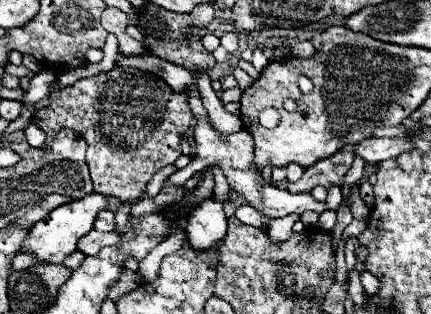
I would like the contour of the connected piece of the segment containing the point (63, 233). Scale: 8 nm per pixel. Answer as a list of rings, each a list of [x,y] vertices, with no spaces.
[[[93,192],[91,196],[85,196],[83,200],[71,200],[71,204],[63,204],[63,208],[55,208],[53,212],[49,212],[47,220],[39,220],[39,224],[31,228],[29,238],[23,242],[23,250],[35,254],[39,262],[61,264],[77,248],[79,238],[93,228],[95,216],[103,208],[107,208],[107,196],[97,192]]]

